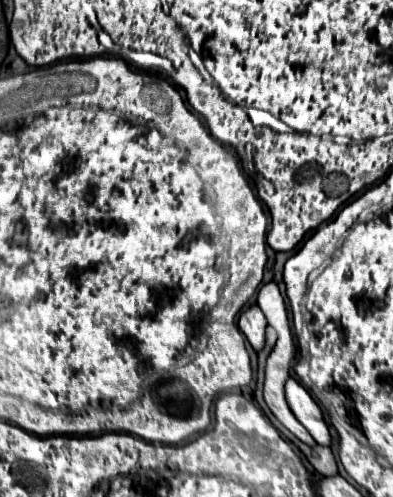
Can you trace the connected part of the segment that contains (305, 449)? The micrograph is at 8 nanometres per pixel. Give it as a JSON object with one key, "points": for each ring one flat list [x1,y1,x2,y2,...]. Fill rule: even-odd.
{"points":[[296,442,298,448,302,450,302,454,308,458,308,462,314,466,316,472,320,472,322,476,336,476,338,474,338,468,336,468,336,460,334,460,334,454,330,448,326,446,316,446,316,448,310,448,302,442]]}

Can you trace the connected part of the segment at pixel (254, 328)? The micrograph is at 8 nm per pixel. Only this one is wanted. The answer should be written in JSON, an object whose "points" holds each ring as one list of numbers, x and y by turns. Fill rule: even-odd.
{"points":[[250,306,246,312,240,314,238,326,244,332,244,336,248,338,248,342,252,344,252,348,256,352,260,352,266,342,266,326,268,326,262,310,258,306]]}

